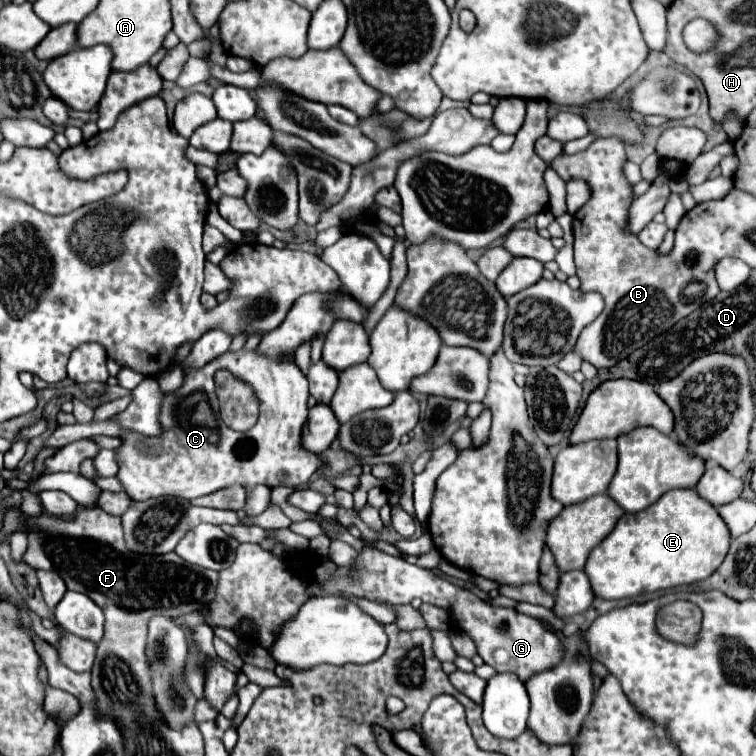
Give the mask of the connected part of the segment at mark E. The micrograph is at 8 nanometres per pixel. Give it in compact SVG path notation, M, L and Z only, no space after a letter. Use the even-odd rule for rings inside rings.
M694 488L670 490L654 506L638 514L626 512L616 528L592 550L584 570L598 598L632 598L708 578L726 558L730 540L730 530L718 510L700 498Z

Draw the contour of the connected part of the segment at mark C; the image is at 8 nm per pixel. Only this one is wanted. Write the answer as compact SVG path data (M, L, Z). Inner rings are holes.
M226 352L218 356L214 362L208 362L204 368L188 372L184 376L184 386L176 390L176 396L164 394L162 426L166 426L166 434L162 438L134 438L134 434L126 434L126 438L122 438L122 446L116 450L120 460L118 480L122 482L124 492L134 500L150 500L160 496L178 496L184 500L194 500L230 486L254 488L258 484L264 484L268 488L276 486L298 488L306 484L320 466L324 466L318 454L302 446L302 426L308 418L306 402L308 402L308 382L306 376L296 366L296 362L270 362L268 358L258 358L258 354L252 352L236 352L236 354ZM218 370L228 370L244 384L248 384L260 402L258 422L246 432L230 430L220 418L216 384L214 384L214 374Z

